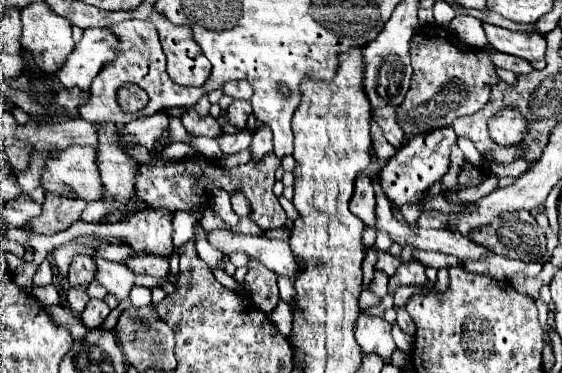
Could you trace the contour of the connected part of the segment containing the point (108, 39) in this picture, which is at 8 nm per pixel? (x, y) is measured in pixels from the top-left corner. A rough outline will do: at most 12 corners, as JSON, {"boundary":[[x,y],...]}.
{"boundary":[[86,29],[60,69],[64,89],[88,91],[106,61],[114,35]]}

